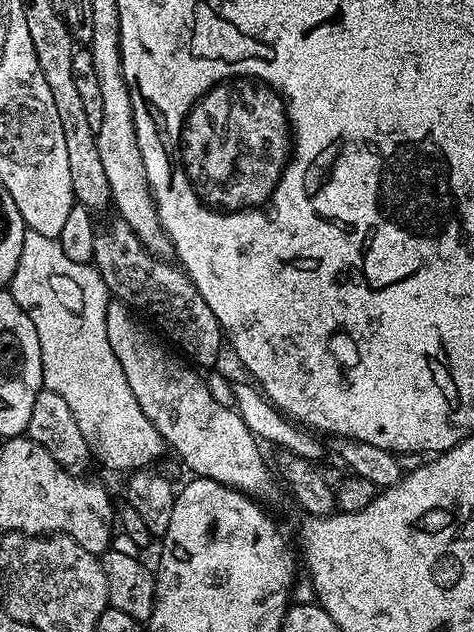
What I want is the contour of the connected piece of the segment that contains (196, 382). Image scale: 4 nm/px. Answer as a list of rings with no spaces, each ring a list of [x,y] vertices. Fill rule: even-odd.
[[[115,299],[109,300],[106,311],[106,339],[110,339],[110,351],[114,351],[118,363],[122,363],[122,375],[126,375],[130,391],[134,391],[134,399],[138,399],[138,407],[142,407],[142,411],[146,411],[146,419],[150,419],[154,427],[158,427],[165,446],[170,447],[171,452],[173,449],[184,460],[189,474],[209,477],[220,485],[237,489],[242,495],[266,492],[270,465],[264,462],[264,457],[260,454],[261,442],[248,430],[246,423],[242,423],[235,408],[218,403],[205,385],[205,378],[201,374],[196,374],[199,372],[185,364],[179,356],[171,357],[148,334],[147,328],[149,329],[149,326],[127,305]]]

